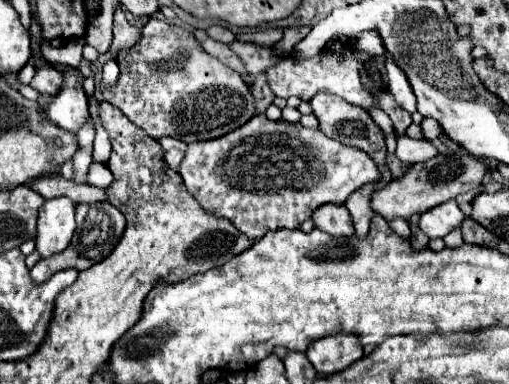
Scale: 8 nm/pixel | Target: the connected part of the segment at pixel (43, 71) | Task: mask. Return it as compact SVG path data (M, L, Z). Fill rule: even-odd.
M49 66L37 68L35 76L31 80L31 88L39 90L41 94L51 94L51 96L55 96L59 92L61 84L63 84L63 76L55 68L49 68Z

